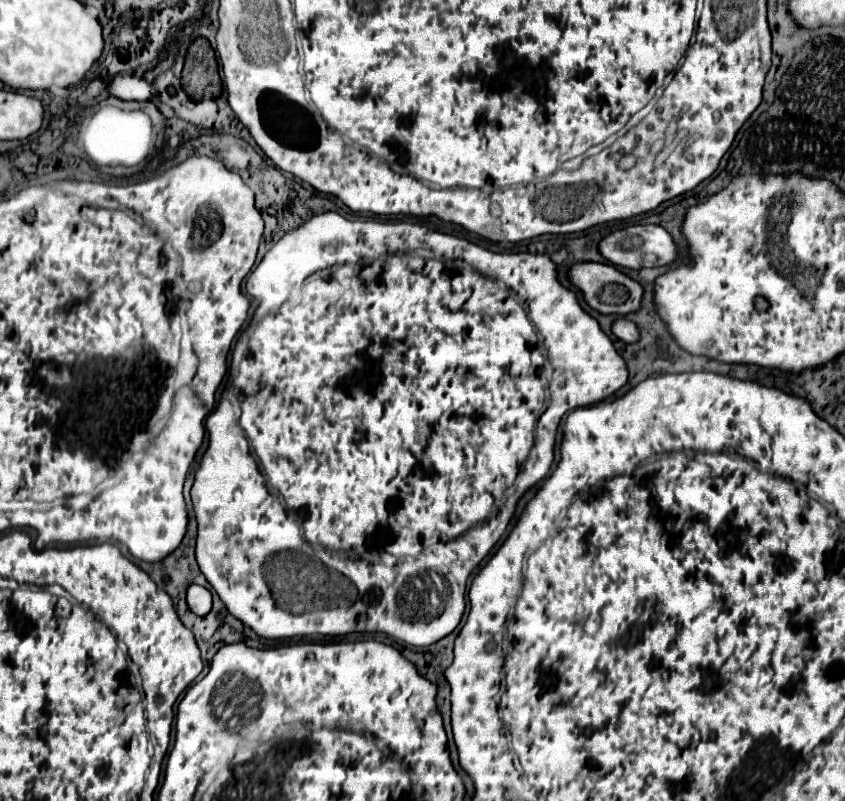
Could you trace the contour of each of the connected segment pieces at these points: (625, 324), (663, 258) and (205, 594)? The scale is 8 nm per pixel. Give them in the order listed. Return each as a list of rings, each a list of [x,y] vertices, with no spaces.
[[[618,318],[612,322],[612,332],[614,336],[618,336],[622,342],[636,342],[638,340],[638,328],[634,322],[626,320],[626,318]]]
[[[626,226],[622,230],[614,230],[610,234],[606,234],[600,242],[598,242],[598,252],[612,264],[622,266],[622,268],[652,268],[652,266],[666,266],[670,262],[676,260],[676,246],[670,238],[670,234],[662,228],[662,226]]]
[[[190,584],[188,592],[186,592],[186,604],[194,614],[206,616],[210,612],[210,608],[212,608],[212,596],[204,586]]]

